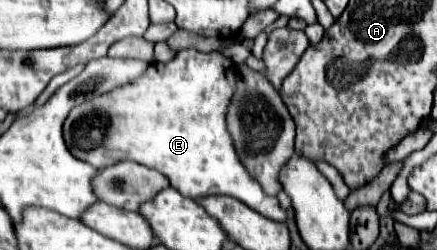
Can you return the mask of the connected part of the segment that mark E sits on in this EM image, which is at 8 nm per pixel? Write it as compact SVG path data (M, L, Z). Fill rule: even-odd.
M189 47L179 51L169 63L149 65L149 69L135 81L73 107L65 119L63 137L69 151L77 159L91 163L95 169L105 169L113 163L129 159L161 171L169 177L171 187L185 197L201 199L209 195L229 195L269 219L285 221L287 211L279 205L277 197L265 195L259 181L249 175L233 147L233 139L227 131L227 111L235 89L235 63L231 59L221 53L201 53Z

